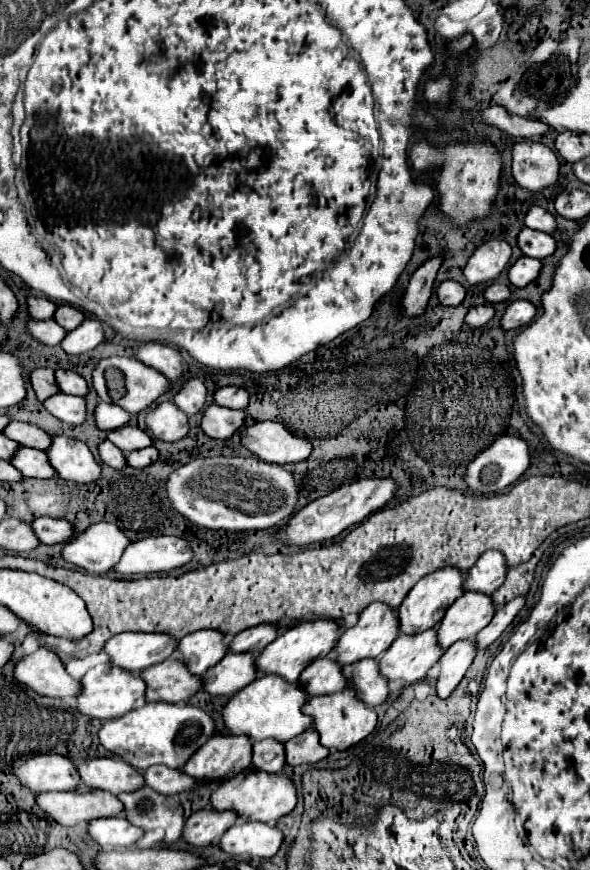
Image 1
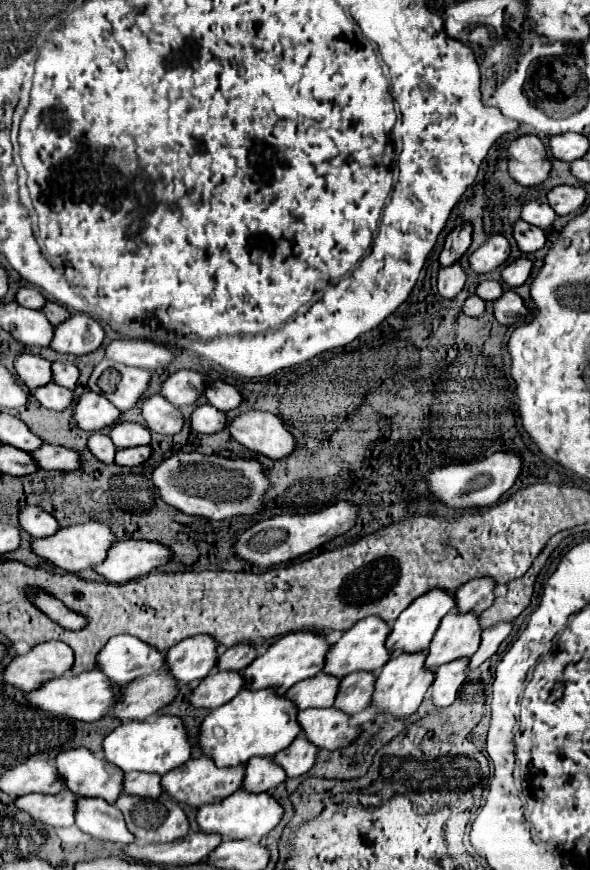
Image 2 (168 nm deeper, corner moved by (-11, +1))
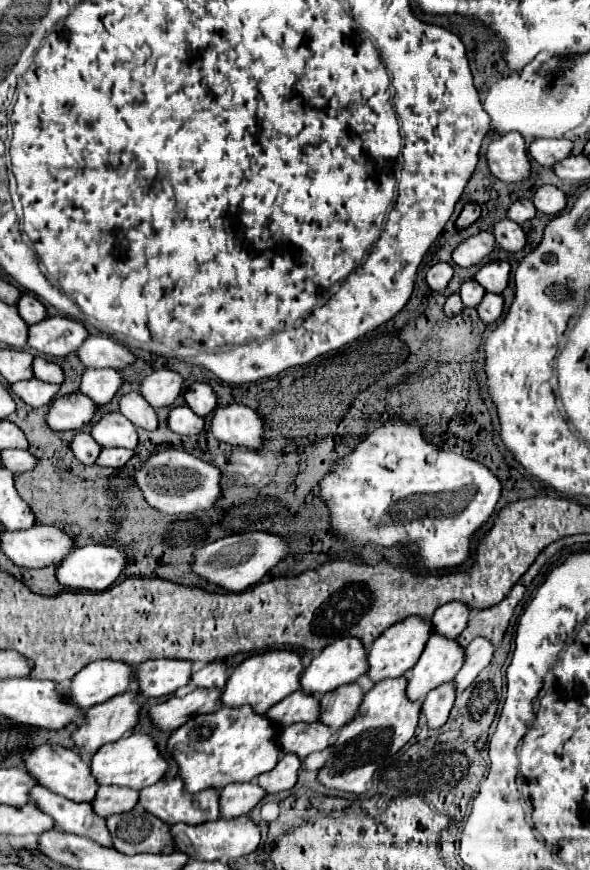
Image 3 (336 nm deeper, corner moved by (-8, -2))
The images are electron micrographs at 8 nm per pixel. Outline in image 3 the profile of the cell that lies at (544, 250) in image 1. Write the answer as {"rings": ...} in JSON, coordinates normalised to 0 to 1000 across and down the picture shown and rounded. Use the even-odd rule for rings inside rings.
{"rings":[[[863,252],[846,254],[836,263],[836,270],[839,270],[846,284],[853,284],[863,291],[880,291],[893,282],[893,270],[886,268],[886,263]]]}

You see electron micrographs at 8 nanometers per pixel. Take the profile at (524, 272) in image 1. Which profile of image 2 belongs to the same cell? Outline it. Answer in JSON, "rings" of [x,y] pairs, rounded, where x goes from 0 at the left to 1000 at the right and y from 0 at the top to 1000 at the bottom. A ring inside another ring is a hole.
{"rings":[[[878,297],[871,301],[864,301],[861,306],[851,308],[851,322],[861,326],[861,329],[881,329],[892,324],[892,320],[898,317],[898,310],[902,310],[902,301],[895,297]]]}

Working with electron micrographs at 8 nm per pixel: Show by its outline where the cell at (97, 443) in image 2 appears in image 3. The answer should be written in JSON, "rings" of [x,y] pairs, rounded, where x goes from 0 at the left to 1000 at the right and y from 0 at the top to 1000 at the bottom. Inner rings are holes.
{"rings":[[[131,498],[127,505],[120,507],[120,516],[124,516],[127,525],[144,534],[161,534],[164,523],[171,521],[171,514],[168,514],[168,509],[161,509],[154,498]]]}

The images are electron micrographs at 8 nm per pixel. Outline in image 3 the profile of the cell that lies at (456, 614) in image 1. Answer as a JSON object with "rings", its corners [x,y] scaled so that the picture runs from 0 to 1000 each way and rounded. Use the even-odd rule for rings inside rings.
{"rings":[[[731,730],[707,764],[690,774],[693,803],[717,803],[731,792],[754,783],[768,783],[788,762],[788,744],[775,734],[747,734]]]}

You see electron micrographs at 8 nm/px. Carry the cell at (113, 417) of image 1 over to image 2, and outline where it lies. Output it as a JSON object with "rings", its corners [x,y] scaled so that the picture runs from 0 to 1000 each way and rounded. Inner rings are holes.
{"rings":[[[149,448],[129,460],[122,480],[136,494],[166,497],[180,490],[190,490],[203,480],[203,471],[190,467],[176,453]]]}

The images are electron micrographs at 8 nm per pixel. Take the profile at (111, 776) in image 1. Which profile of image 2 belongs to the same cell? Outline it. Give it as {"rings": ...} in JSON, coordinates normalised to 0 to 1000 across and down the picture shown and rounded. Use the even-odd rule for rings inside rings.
{"rings":[[[146,860],[102,864],[95,883],[108,903],[129,910],[129,915],[166,915],[193,924],[203,913],[203,897],[210,892],[203,883],[190,883],[190,878],[163,871]]]}

